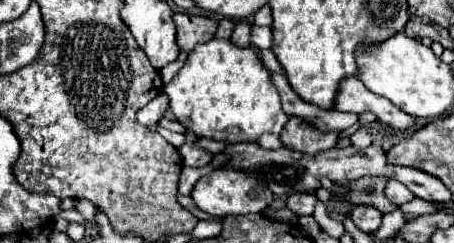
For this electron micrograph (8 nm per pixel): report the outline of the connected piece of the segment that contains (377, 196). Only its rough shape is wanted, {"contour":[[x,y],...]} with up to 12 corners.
{"contour":[[386,177],[352,181],[352,203],[372,205],[382,213],[396,205],[384,197]]}

